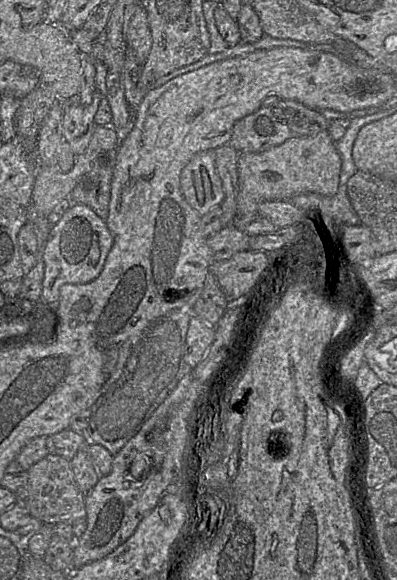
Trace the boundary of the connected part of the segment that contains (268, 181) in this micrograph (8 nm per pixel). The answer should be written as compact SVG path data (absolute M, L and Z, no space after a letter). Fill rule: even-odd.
M329 131L287 139L263 152L243 152L238 157L237 218L257 213L264 201L289 200L301 193L332 196L338 190L341 157Z

